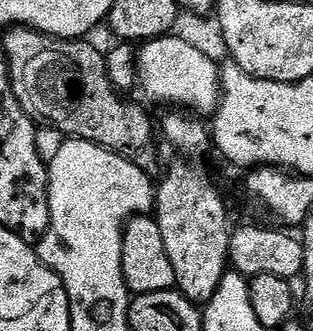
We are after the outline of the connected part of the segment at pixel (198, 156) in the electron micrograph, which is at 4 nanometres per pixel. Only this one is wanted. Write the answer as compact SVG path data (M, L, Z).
M190 112L167 113L171 114L158 119L157 130L179 159L164 172L163 179L158 179L153 217L161 228L179 293L193 303L205 304L229 272L232 227L227 226L227 206L202 162L211 150L211 134L203 123L206 121Z

